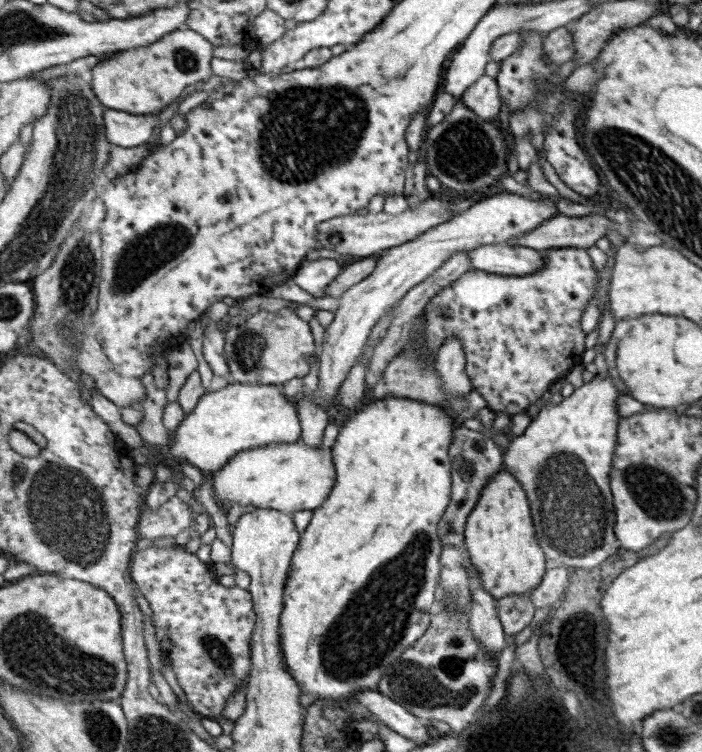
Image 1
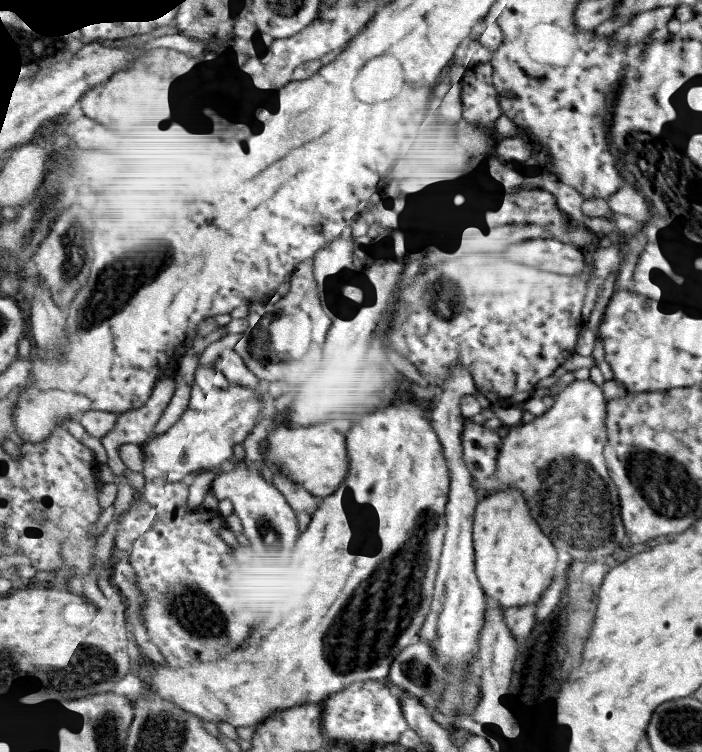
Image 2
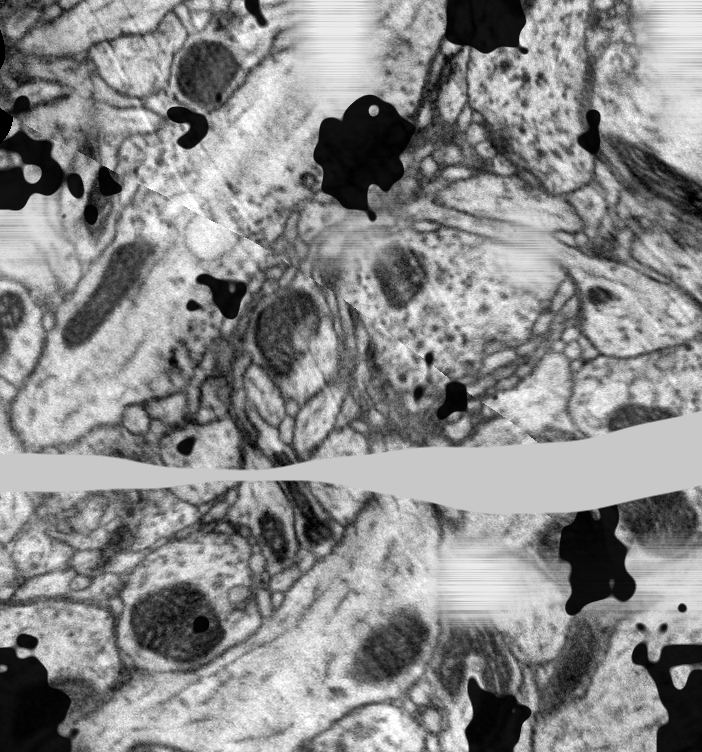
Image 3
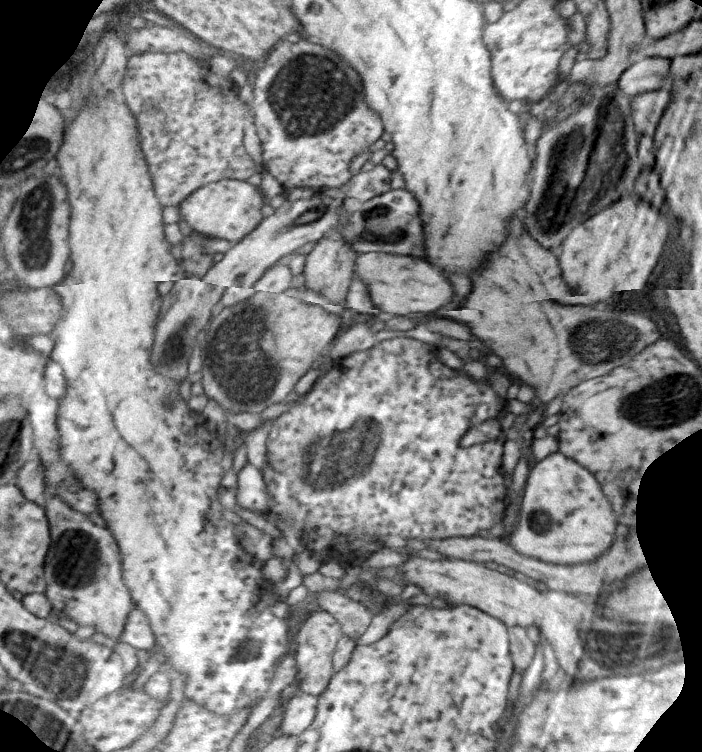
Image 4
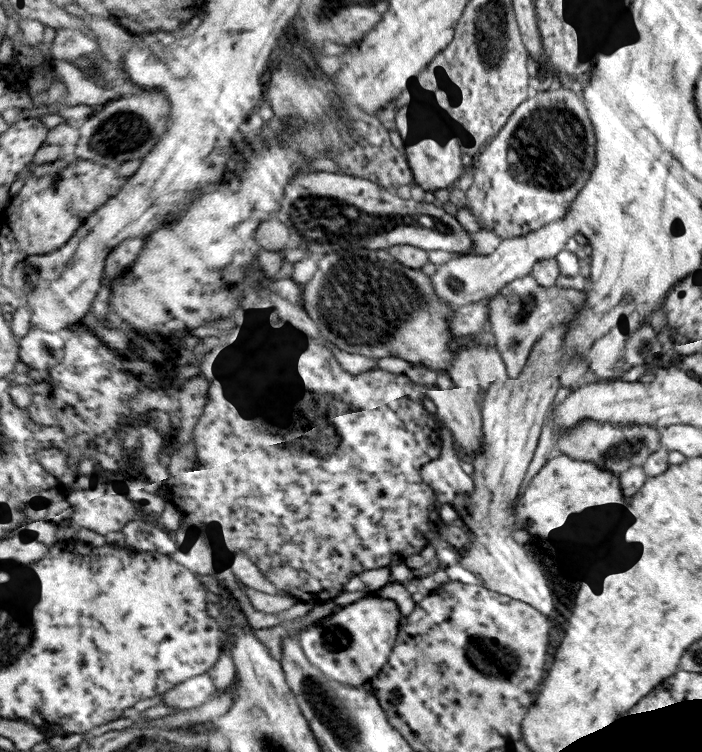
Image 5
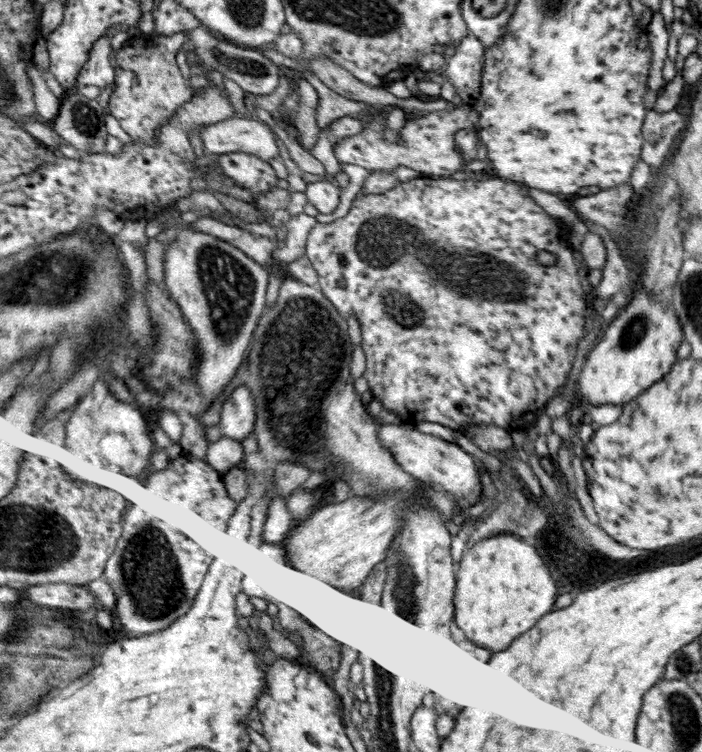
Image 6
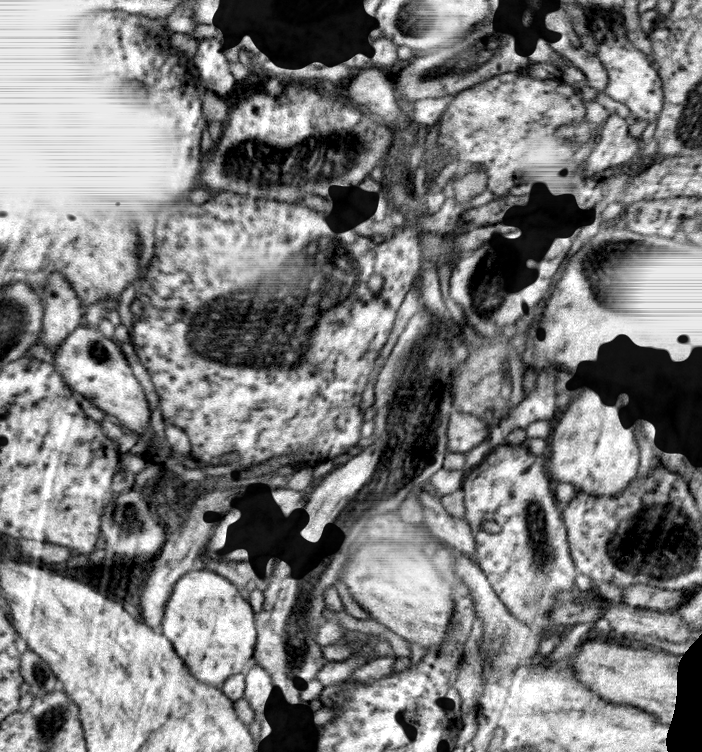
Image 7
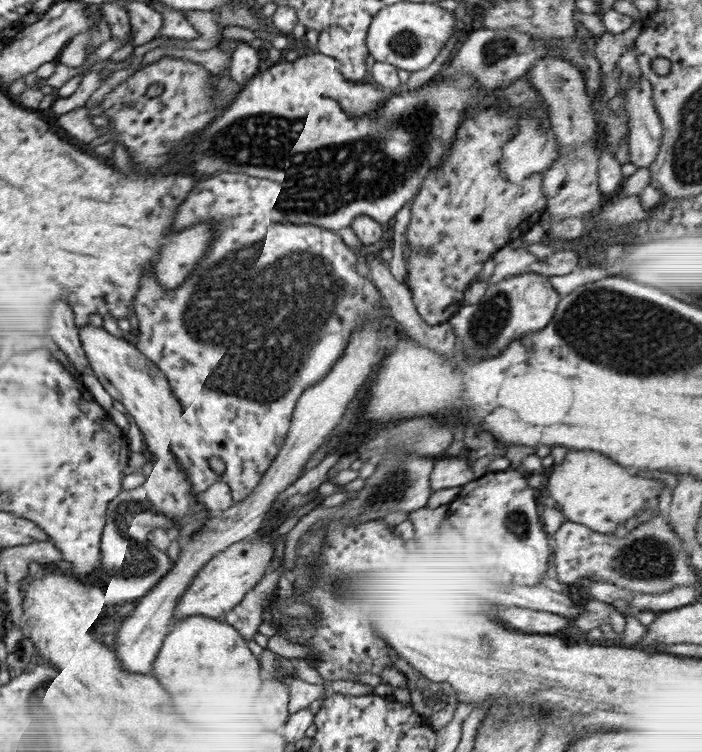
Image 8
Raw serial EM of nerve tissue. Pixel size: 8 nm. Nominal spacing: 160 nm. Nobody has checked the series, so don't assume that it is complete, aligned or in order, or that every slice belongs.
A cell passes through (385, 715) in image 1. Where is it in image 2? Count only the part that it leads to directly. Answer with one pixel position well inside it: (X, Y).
(420, 722)

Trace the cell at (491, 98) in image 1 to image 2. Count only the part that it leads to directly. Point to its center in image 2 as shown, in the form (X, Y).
(482, 103)

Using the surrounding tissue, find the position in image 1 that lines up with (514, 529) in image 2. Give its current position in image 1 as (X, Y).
(506, 541)

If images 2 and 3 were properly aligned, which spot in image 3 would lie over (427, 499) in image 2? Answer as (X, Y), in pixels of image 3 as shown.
(428, 538)

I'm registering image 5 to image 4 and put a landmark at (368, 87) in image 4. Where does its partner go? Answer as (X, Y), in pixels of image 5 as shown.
(606, 187)

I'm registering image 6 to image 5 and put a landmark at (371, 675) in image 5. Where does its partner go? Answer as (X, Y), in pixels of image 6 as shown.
(683, 362)

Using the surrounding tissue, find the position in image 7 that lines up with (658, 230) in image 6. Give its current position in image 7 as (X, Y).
(61, 242)

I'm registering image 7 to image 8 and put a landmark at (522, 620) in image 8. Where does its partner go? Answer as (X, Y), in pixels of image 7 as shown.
(537, 610)

